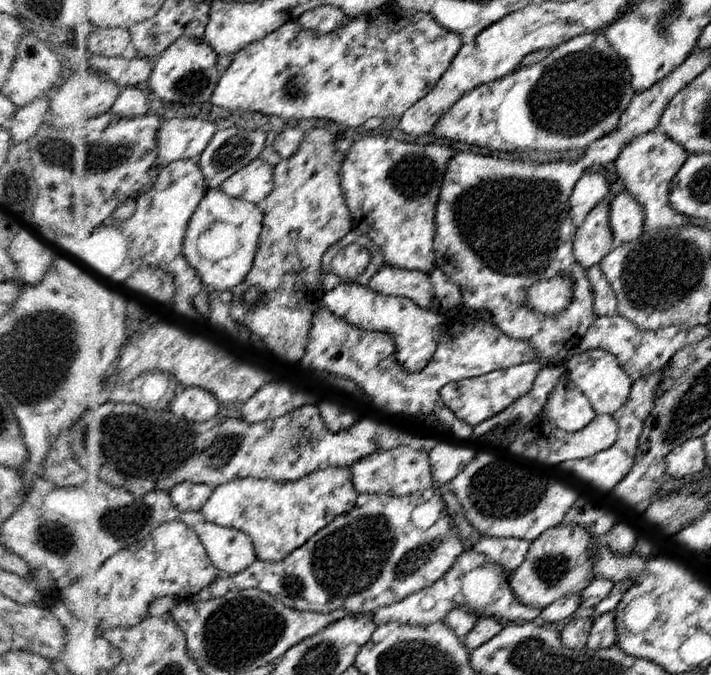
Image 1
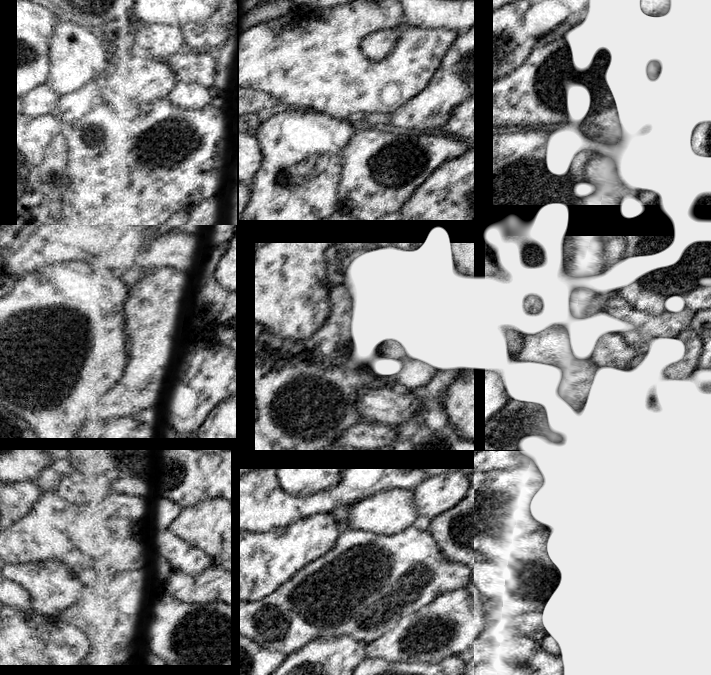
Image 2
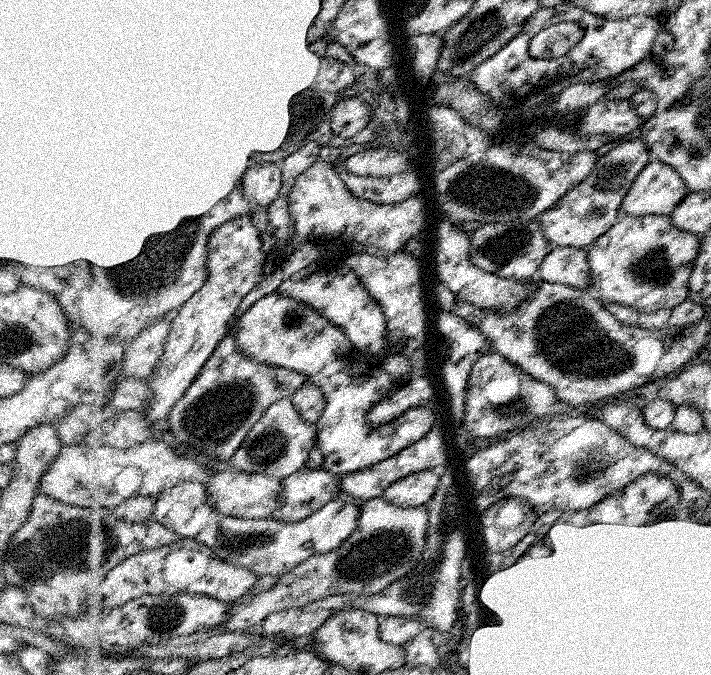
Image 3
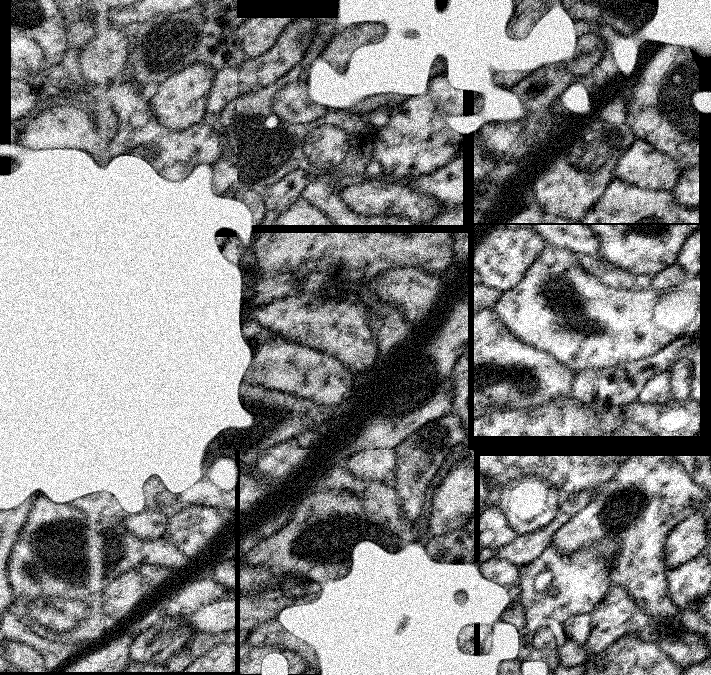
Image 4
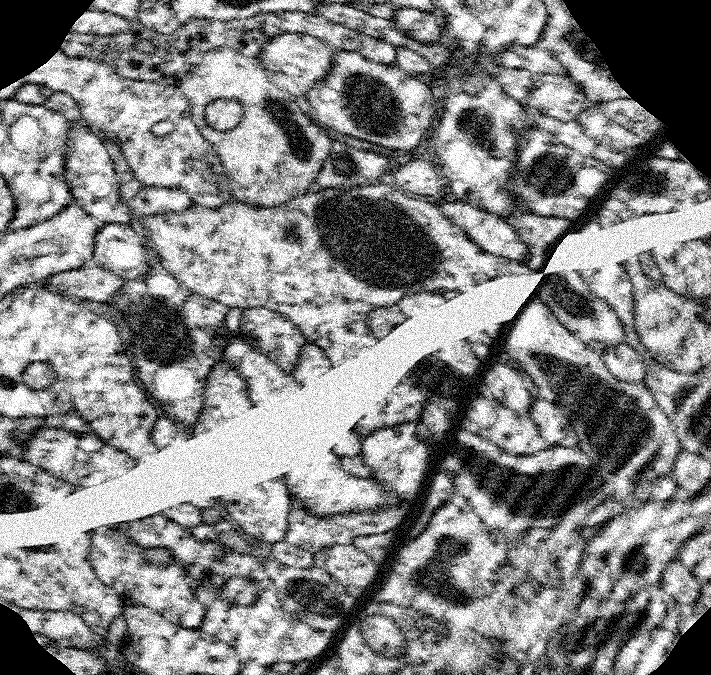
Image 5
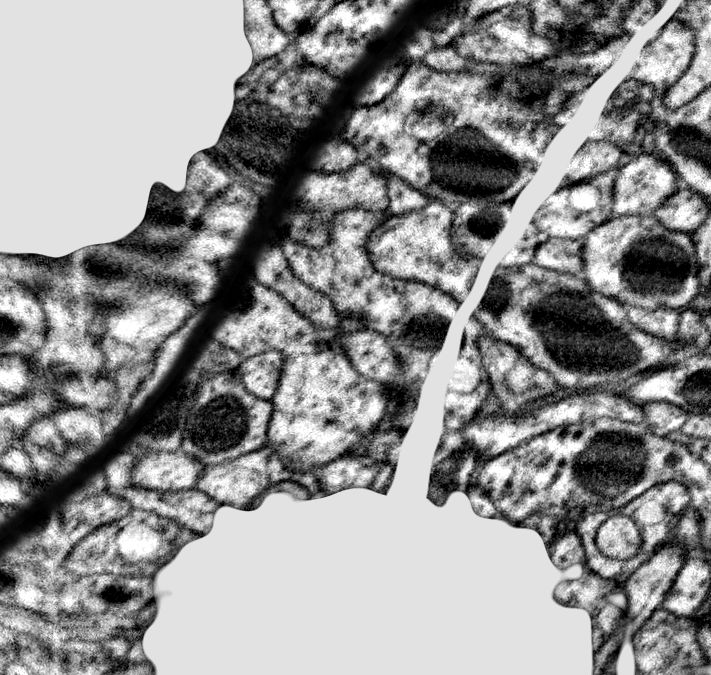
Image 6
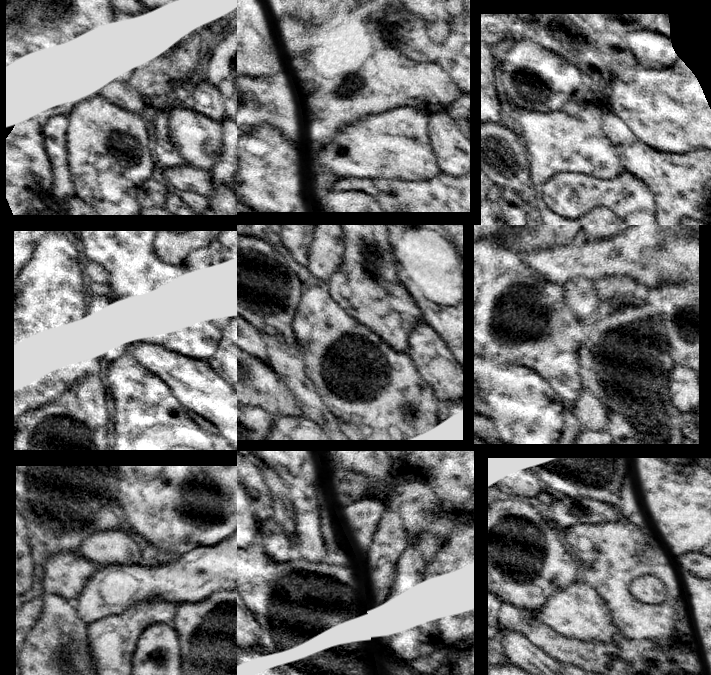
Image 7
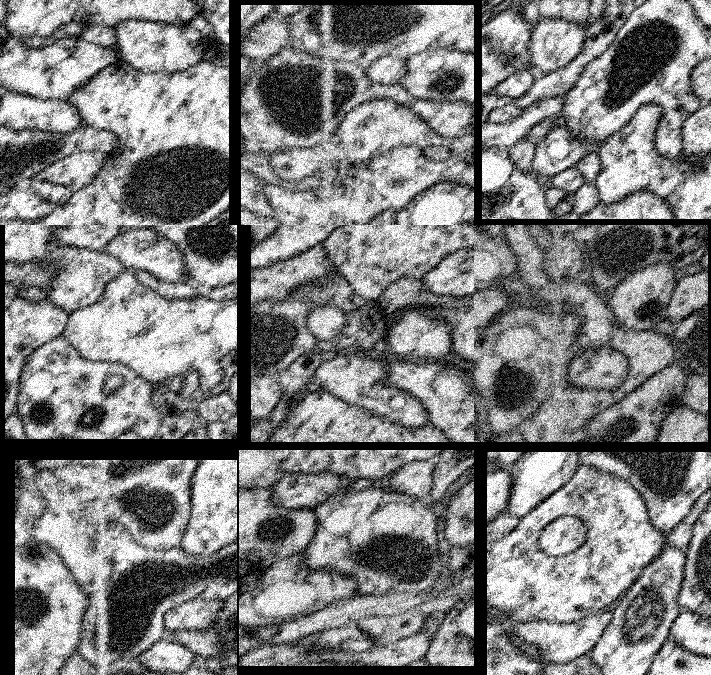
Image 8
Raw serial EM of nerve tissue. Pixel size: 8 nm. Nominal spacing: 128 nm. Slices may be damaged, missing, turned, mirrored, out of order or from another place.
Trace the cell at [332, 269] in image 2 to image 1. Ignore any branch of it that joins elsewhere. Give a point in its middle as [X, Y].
[357, 236]

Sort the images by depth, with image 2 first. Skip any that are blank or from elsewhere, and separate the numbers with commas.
2, 1, 7, 5, 8, 4, 3, 6

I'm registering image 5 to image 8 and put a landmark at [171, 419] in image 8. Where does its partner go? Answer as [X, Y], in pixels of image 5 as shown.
[200, 44]

